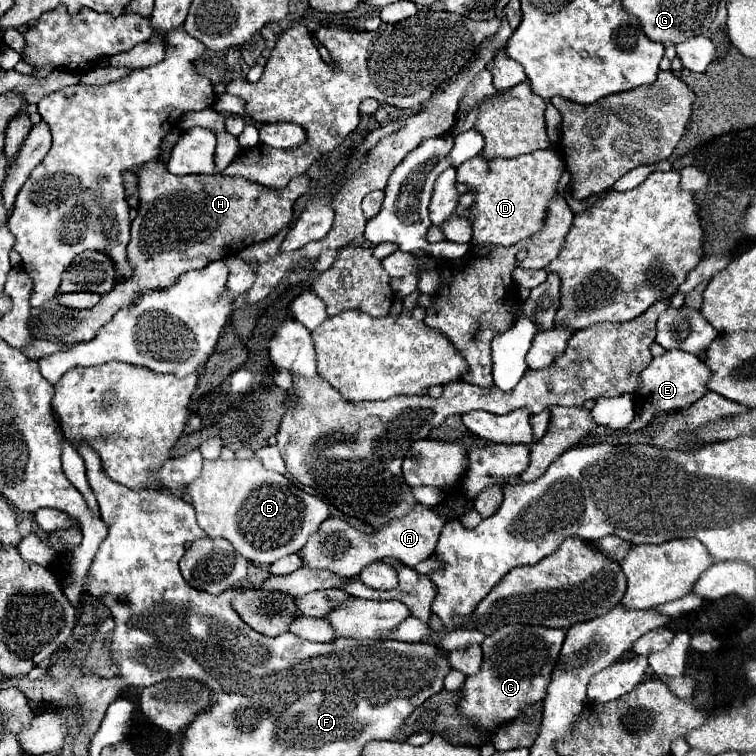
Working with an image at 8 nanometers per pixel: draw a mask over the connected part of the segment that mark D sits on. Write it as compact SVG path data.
M554 149L534 151L514 159L492 159L486 161L480 155L464 161L456 167L458 183L464 183L476 191L474 199L474 245L514 245L522 239L532 237L542 229L546 207L556 193L556 183L564 173L564 159Z

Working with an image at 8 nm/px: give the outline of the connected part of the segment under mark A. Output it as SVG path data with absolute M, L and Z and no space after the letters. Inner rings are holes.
M422 503L414 505L414 509L406 517L398 517L398 519L374 529L372 533L364 533L364 531L352 527L350 523L346 523L344 519L332 517L320 525L318 533L314 533L308 539L308 543L304 545L304 549L298 555L304 559L306 567L330 569L338 575L352 577L352 579L358 577L358 573L368 563L374 563L380 559L398 559L408 567L414 567L420 561L434 555L438 537L442 533L442 527L446 525L446 521L448 519L442 517L436 511L436 507L422 505ZM330 535L332 535L332 539L330 539Z

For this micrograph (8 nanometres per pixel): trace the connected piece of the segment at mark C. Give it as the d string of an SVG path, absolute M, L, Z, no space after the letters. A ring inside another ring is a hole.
M506 625L506 627L498 629L494 635L488 635L482 641L484 659L482 659L480 673L466 677L466 681L460 689L462 699L458 701L458 713L464 715L472 725L478 725L478 729L488 731L488 733L494 733L494 729L500 727L502 723L518 719L526 707L532 707L546 697L546 687L550 683L552 669L558 661L562 643L564 643L564 629L550 629L550 627L540 627L540 625L538 627Z

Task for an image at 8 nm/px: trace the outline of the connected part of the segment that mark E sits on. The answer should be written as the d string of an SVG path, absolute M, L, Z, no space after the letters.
M666 351L660 357L654 357L650 361L650 365L640 373L640 385L636 395L636 417L634 421L628 425L626 431L634 433L640 431L644 427L650 425L650 421L662 413L668 411L682 411L684 407L690 407L692 403L696 403L698 399L702 399L708 389L708 381L710 381L710 367L706 363L702 363L696 355L686 353L686 351Z

